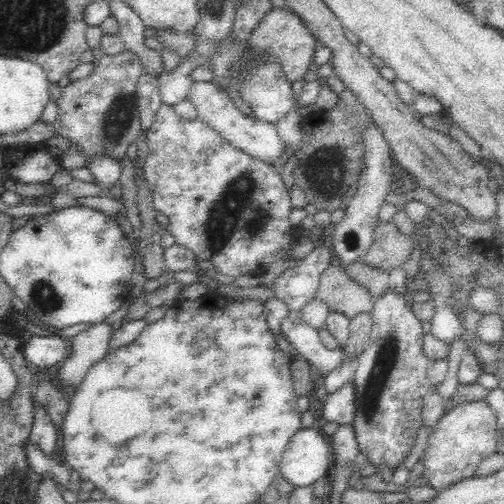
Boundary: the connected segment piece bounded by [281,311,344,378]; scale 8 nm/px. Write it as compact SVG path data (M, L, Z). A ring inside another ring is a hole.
M290 311L282 322L281 330L284 338L296 348L298 356L303 356L310 365L316 366L322 377L325 378L342 364L342 349L326 348L318 331L302 321L301 312Z

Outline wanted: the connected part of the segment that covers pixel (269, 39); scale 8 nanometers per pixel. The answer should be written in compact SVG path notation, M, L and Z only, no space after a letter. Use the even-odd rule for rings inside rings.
M285 6L281 9L272 7L266 12L247 42L248 47L254 53L260 53L260 55L269 56L269 58L277 58L281 62L285 77L290 82L303 78L309 64L314 60L316 43L320 43L316 41L316 37L311 33L309 27L302 22L301 16Z

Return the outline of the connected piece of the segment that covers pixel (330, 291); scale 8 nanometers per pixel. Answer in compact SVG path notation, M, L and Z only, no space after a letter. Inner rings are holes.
M337 262L322 272L315 298L324 302L329 311L344 314L350 320L358 314L371 313L375 304L368 290L348 277Z

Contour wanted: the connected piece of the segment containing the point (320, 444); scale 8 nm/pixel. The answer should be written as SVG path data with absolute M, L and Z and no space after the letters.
M311 427L300 429L289 440L279 464L279 472L295 487L328 479L332 469L330 441Z

